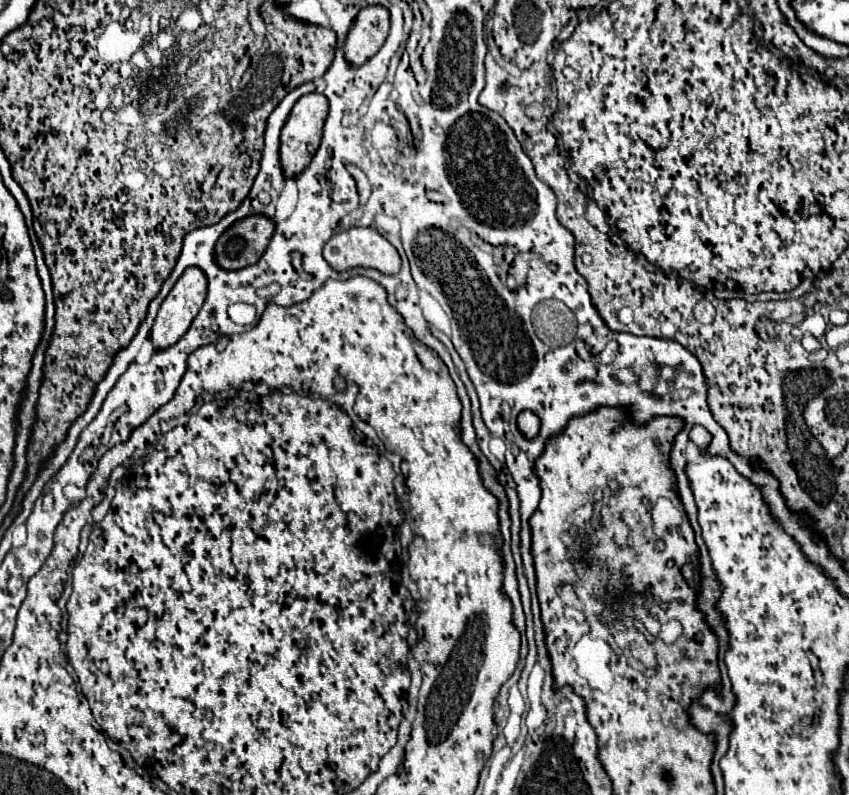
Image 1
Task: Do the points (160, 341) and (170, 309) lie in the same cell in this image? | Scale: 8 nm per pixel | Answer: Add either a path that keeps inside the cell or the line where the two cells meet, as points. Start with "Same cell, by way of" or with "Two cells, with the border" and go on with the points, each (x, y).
Same cell, by way of (167, 322)

